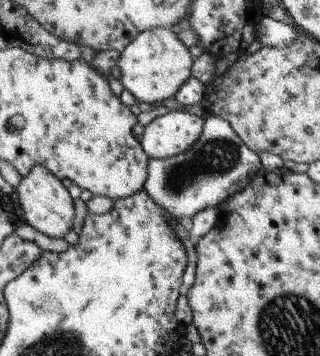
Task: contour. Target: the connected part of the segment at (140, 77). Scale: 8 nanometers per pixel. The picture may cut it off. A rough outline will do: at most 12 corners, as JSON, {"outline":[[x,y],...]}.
{"outline":[[171,29],[146,30],[120,53],[118,80],[161,104],[192,77]]}

